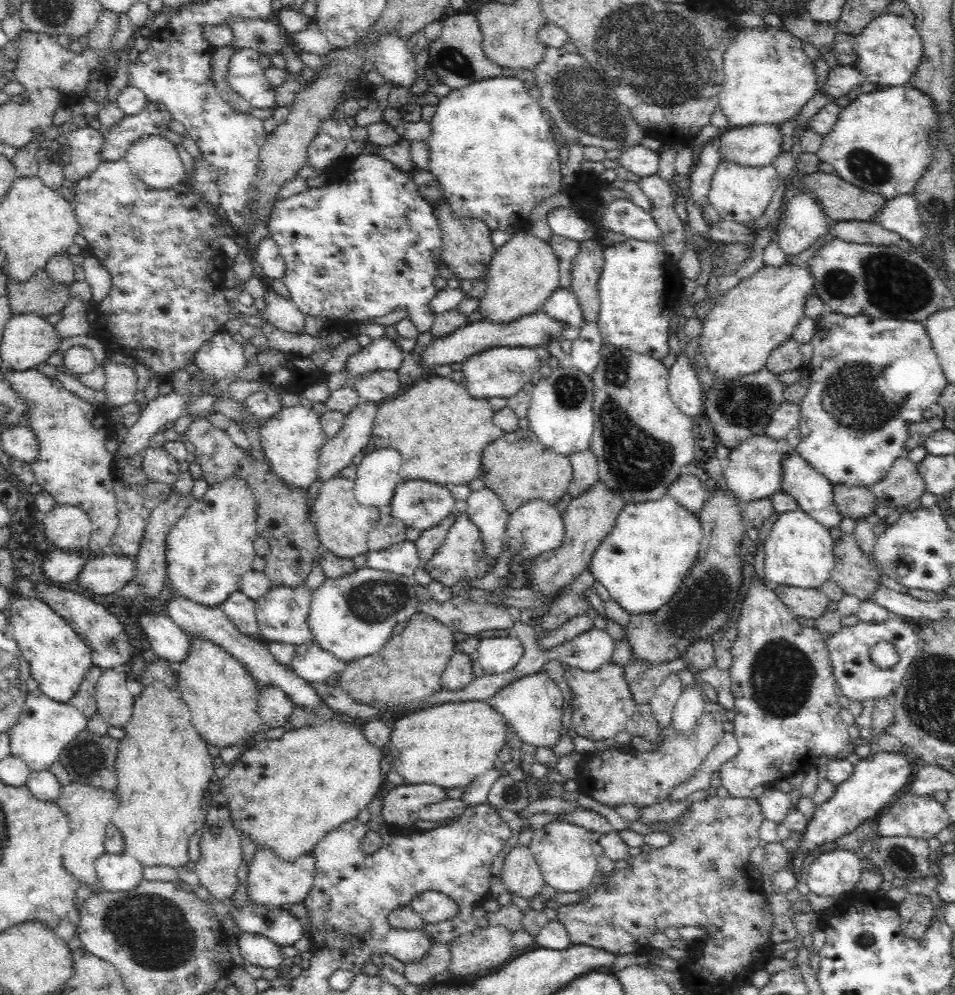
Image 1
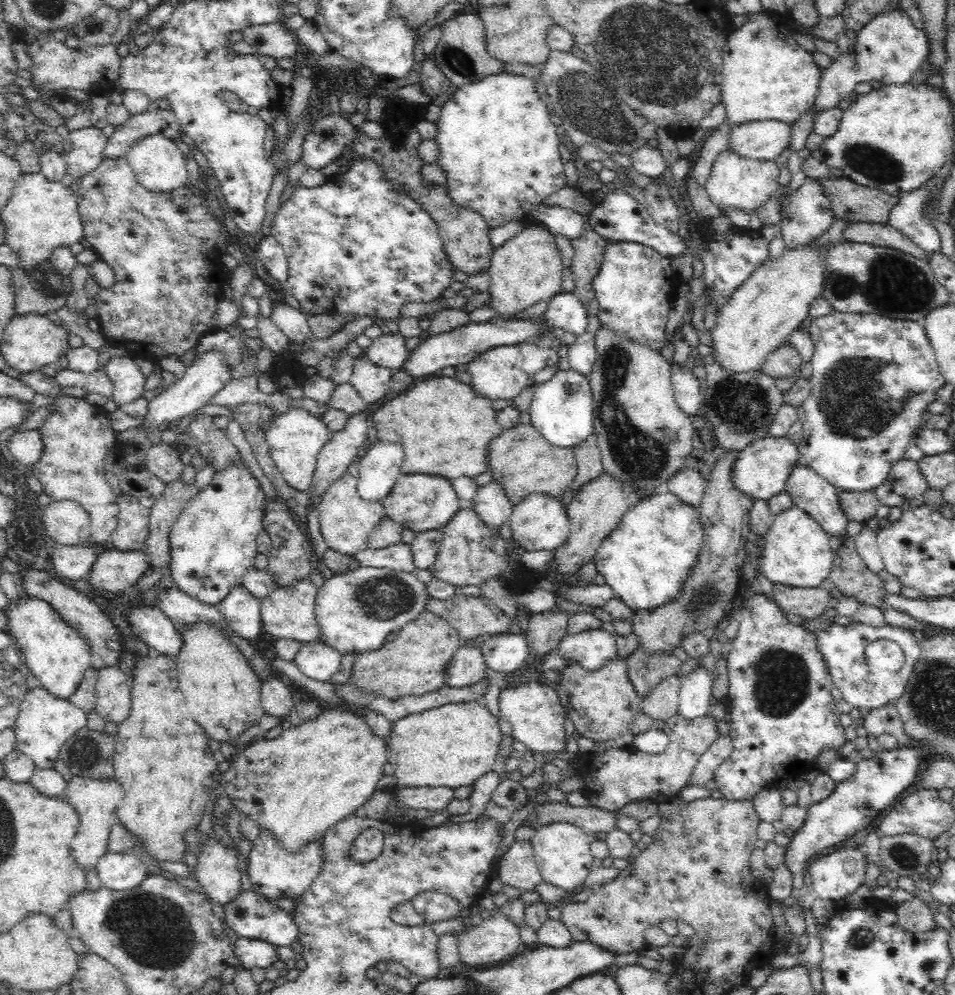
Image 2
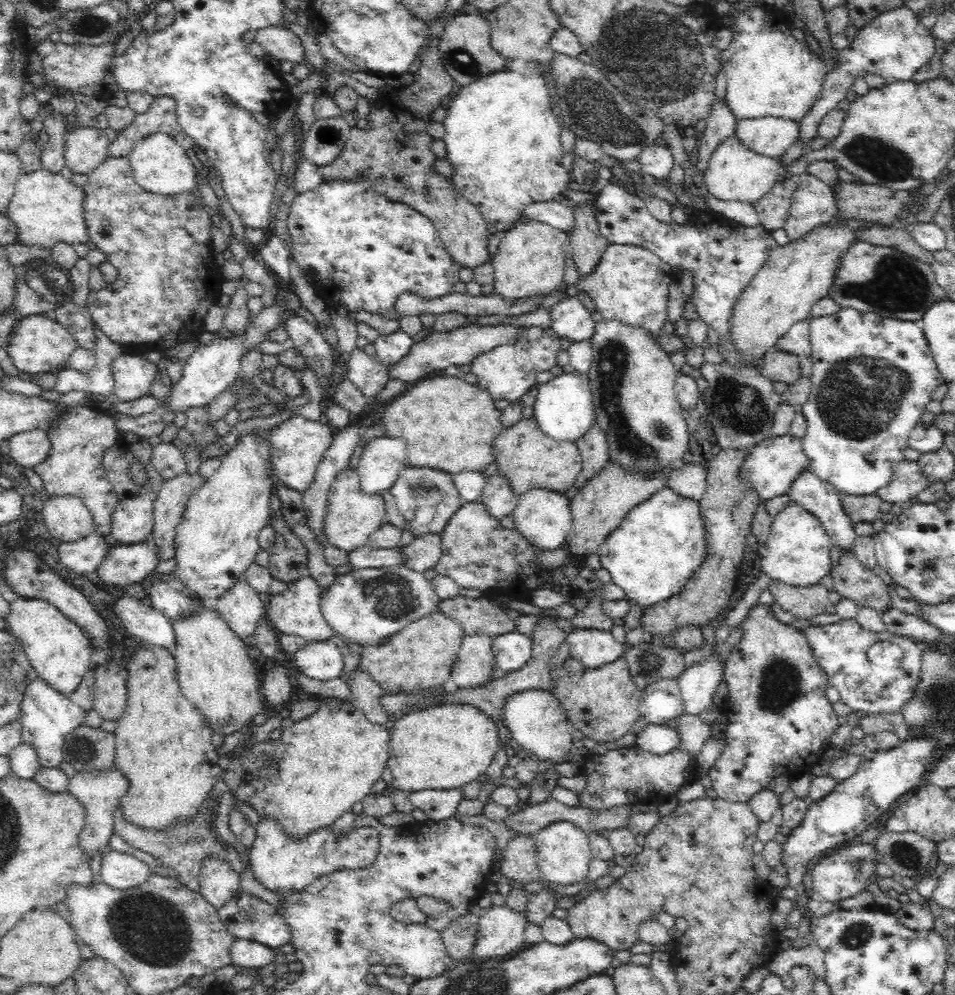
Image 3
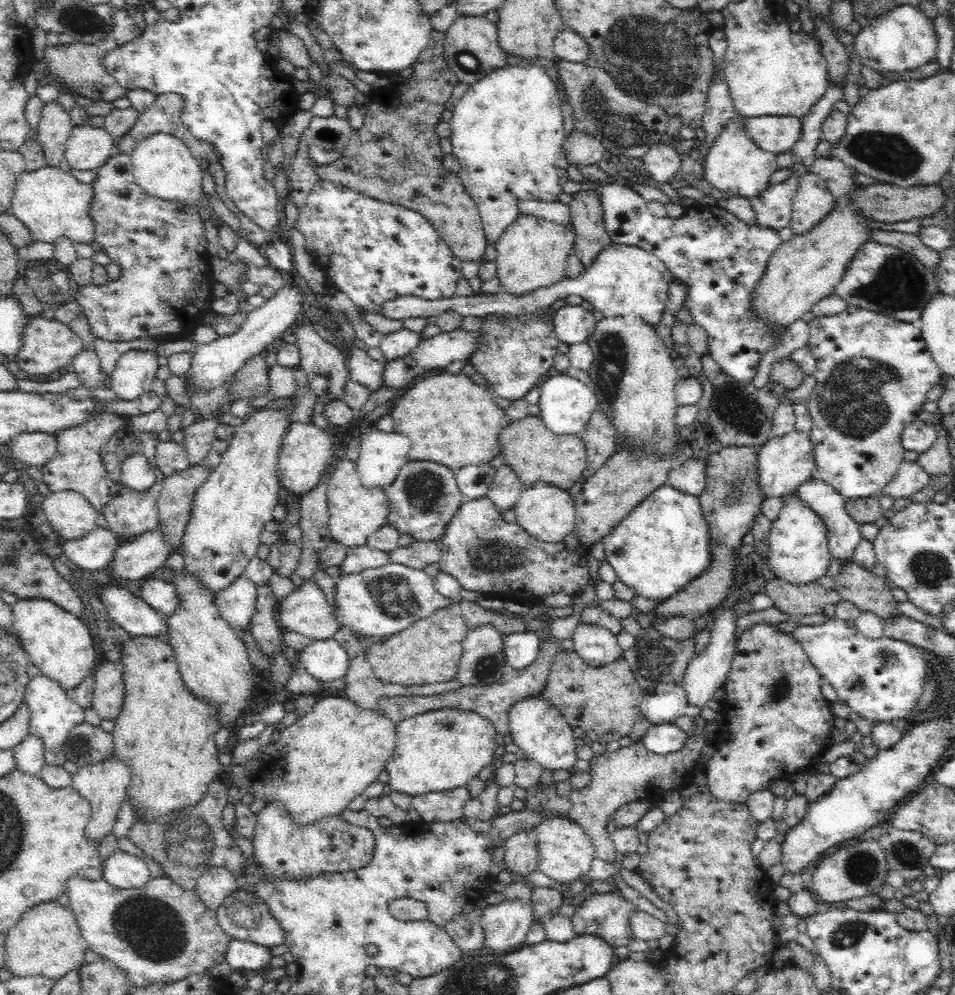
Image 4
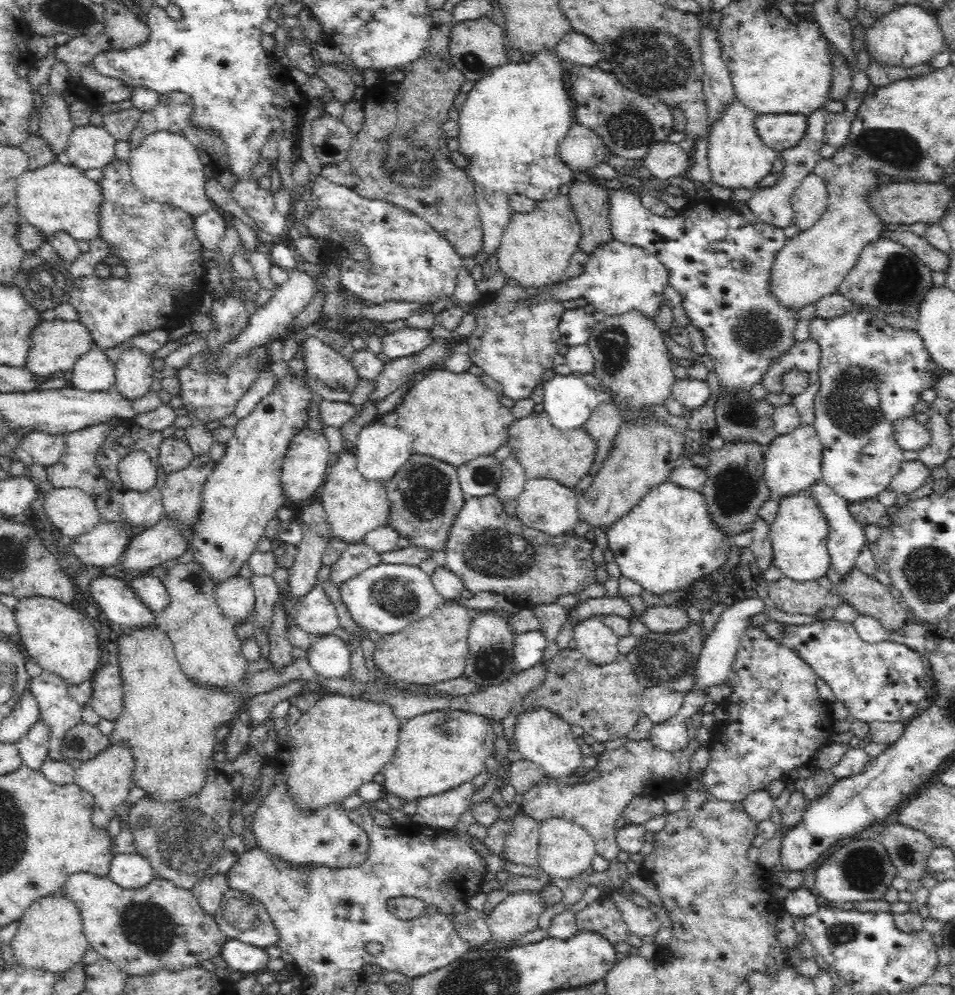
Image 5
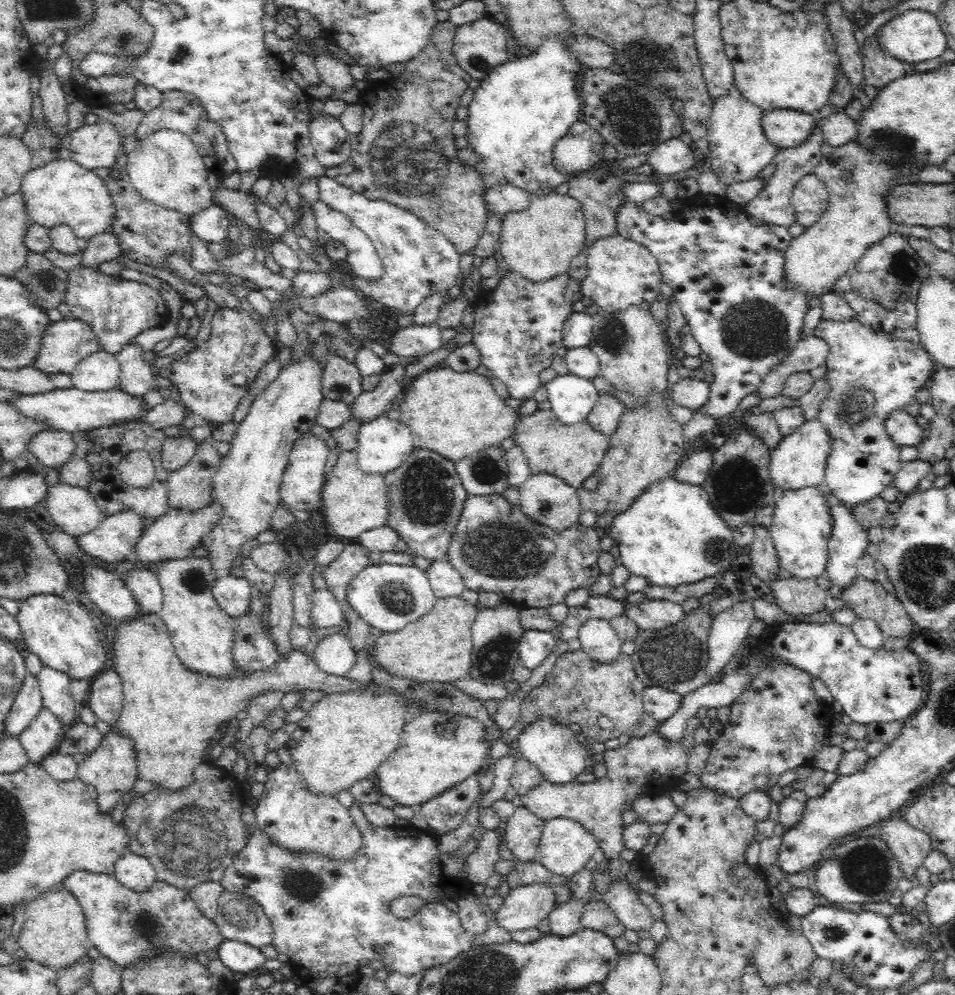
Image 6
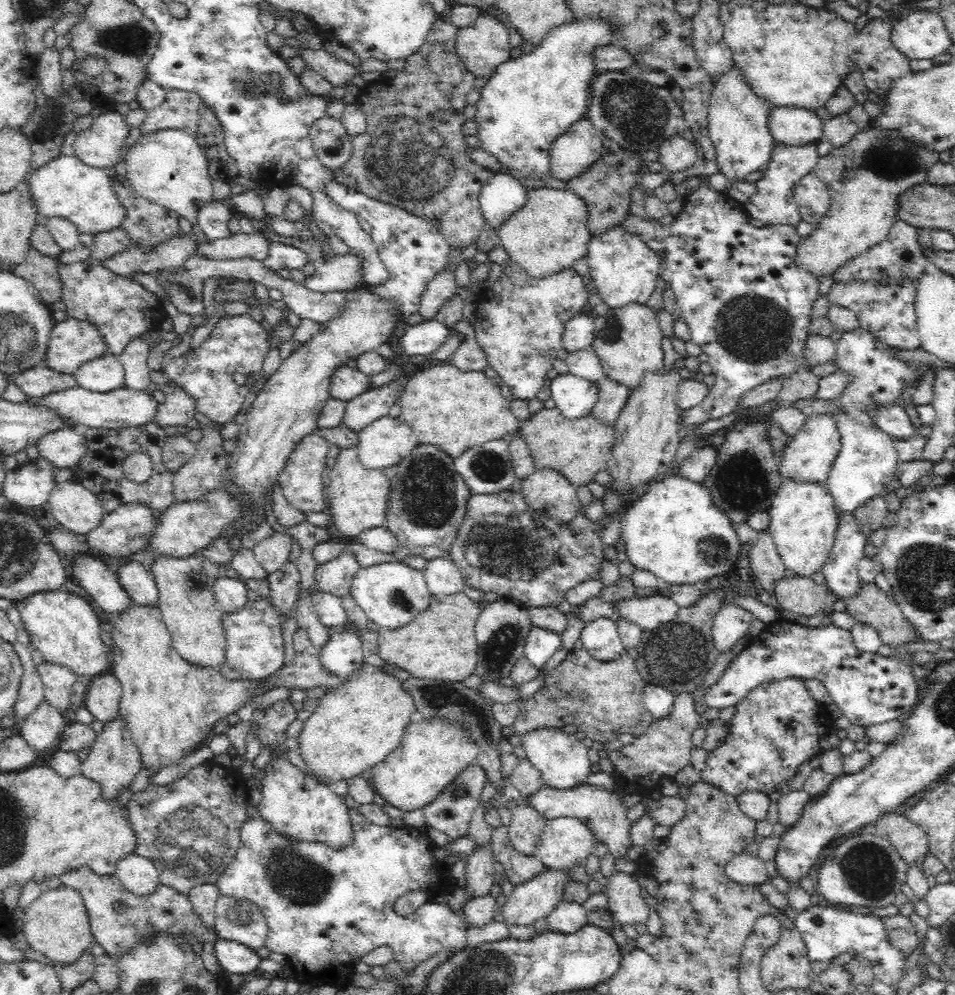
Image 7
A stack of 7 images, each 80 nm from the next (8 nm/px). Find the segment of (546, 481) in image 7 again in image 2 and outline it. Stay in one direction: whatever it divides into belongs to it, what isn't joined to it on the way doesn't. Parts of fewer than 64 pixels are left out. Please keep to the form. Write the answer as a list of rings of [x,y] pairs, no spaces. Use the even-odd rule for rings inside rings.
[[[543,493],[528,494],[516,504],[511,514],[510,525],[512,538],[516,540],[525,551],[547,550],[554,551],[569,538],[571,527],[566,506],[561,498],[552,497]]]

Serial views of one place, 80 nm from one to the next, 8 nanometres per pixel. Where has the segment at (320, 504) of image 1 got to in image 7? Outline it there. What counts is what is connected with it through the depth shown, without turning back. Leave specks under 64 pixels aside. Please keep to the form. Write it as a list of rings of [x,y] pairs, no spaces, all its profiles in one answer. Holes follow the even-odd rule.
[[[357,445],[341,449],[339,454],[330,472],[330,484],[326,488],[327,512],[331,516],[331,524],[340,534],[357,538],[366,530],[385,526],[389,480],[384,469],[371,470],[363,466]]]

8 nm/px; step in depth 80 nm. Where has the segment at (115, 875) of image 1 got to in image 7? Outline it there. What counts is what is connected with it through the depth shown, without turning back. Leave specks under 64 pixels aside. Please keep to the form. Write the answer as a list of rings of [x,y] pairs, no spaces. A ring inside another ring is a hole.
[[[136,853],[119,860],[115,875],[126,890],[136,896],[150,896],[160,888],[160,875],[154,863]]]

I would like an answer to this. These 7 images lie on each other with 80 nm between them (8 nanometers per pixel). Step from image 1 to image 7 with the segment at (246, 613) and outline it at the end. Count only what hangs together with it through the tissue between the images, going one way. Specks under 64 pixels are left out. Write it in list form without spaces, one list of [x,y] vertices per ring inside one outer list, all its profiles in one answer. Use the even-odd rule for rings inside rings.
[[[220,575],[213,586],[217,606],[222,612],[232,612],[244,608],[248,602],[247,587],[242,579]]]

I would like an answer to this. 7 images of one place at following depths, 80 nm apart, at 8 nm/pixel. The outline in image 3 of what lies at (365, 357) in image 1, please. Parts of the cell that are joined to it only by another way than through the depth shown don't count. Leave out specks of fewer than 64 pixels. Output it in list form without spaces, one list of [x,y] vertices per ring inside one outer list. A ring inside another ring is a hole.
[[[402,329],[390,334],[378,334],[375,336],[373,344],[376,352],[374,358],[388,366],[396,364],[410,352],[413,344],[412,335]]]

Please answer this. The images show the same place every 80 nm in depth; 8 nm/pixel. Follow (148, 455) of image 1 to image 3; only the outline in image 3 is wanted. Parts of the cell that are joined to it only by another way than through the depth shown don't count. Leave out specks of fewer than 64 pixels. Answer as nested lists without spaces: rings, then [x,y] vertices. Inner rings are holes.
[[[161,442],[153,446],[151,461],[164,481],[179,476],[187,470],[184,452],[173,442]]]

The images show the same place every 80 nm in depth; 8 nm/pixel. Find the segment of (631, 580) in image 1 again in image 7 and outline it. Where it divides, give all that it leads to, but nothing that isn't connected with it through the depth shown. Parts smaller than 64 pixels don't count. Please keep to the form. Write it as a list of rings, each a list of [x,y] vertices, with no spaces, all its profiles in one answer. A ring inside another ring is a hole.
[[[667,474],[648,486],[646,494],[623,509],[620,537],[625,541],[628,559],[636,568],[652,572],[662,585],[694,584],[697,581],[707,581],[718,574],[729,574],[739,557],[738,550],[742,544],[735,530],[736,525],[713,502],[707,486],[676,474]]]

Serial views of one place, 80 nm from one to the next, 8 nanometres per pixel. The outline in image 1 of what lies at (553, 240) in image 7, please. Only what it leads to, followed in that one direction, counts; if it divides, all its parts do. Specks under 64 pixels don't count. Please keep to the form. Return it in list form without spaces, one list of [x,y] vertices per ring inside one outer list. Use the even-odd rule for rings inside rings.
[[[520,230],[503,246],[495,249],[486,279],[486,292],[480,297],[482,318],[508,323],[539,312],[542,304],[560,288],[560,262],[549,241],[540,240],[530,230]]]

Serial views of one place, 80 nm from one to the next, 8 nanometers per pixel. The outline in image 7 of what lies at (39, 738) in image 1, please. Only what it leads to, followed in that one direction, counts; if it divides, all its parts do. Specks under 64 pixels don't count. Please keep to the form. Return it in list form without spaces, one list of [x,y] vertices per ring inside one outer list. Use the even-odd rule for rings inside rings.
[[[36,649],[30,650],[30,655],[38,667],[46,702],[68,714],[69,718],[72,711],[69,706],[70,693],[74,684],[81,678],[64,665],[45,662],[44,656]]]

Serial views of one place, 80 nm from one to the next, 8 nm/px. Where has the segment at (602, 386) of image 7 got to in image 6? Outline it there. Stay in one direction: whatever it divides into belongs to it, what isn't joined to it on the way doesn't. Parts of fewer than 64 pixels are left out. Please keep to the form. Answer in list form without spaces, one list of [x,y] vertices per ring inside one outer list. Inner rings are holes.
[[[599,393],[598,400],[587,419],[592,423],[592,427],[600,429],[604,435],[610,437],[616,432],[620,417],[626,410],[626,406],[614,394]]]

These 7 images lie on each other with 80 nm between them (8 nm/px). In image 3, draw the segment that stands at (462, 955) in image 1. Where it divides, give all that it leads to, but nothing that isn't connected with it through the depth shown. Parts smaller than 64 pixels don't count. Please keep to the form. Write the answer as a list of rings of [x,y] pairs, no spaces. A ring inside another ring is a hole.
[[[493,905],[479,916],[476,947],[470,958],[507,958],[525,941],[528,917],[508,905]]]

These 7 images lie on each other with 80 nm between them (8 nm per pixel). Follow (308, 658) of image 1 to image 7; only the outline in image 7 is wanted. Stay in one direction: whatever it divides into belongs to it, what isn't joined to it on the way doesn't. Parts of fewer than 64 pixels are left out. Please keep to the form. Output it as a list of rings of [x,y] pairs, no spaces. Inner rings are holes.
[[[345,629],[344,632],[334,632],[328,638],[326,646],[318,652],[320,662],[329,673],[344,679],[363,665],[362,644],[364,642],[357,630]]]

